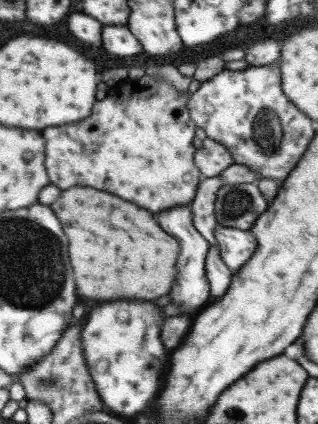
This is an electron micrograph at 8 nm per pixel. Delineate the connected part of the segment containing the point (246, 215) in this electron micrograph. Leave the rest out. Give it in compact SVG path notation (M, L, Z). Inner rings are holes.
M224 184L216 190L214 213L217 226L249 231L253 221L266 209L265 200L256 184Z

